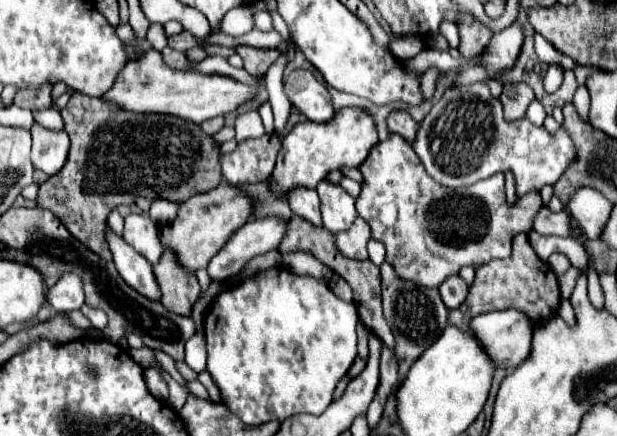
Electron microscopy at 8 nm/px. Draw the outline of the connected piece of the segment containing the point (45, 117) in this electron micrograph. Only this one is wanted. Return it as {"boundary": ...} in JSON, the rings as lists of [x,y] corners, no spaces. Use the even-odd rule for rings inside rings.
{"boundary":[[[50,107],[48,111],[36,111],[36,113],[34,113],[34,119],[36,119],[38,125],[48,127],[50,131],[52,131],[52,129],[54,129],[54,131],[64,129],[64,127],[62,127],[62,117],[60,117],[58,109],[54,109],[54,107]]]}

